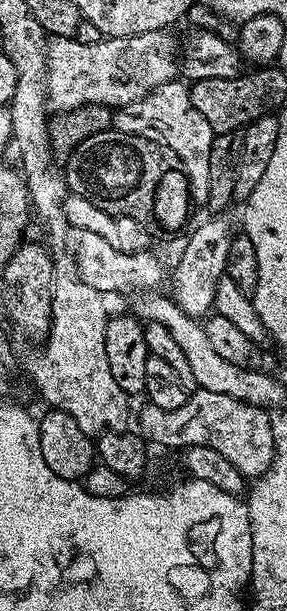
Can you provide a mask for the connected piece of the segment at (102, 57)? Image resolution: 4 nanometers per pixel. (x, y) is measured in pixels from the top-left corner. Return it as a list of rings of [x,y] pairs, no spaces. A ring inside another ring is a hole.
[[[171,29],[142,32],[138,36],[104,38],[99,42],[79,42],[69,38],[48,40],[48,105],[53,111],[73,110],[86,104],[102,104],[109,108],[140,102],[154,88],[173,81],[178,74],[178,42]]]

